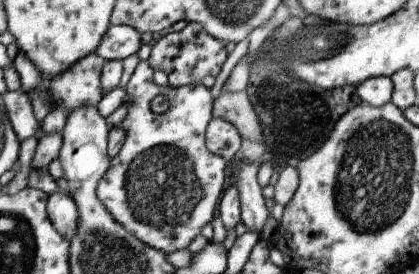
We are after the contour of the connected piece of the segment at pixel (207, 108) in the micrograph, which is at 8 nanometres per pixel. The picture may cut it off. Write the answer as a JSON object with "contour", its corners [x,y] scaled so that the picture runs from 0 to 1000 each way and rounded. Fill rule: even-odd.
{"contour":[[[339,219],[298,310],[308,409],[282,467],[301,482],[301,507],[282,566],[267,580],[258,631],[241,653],[232,708],[282,814],[348,894],[401,931],[413,916],[442,912],[449,887],[458,887],[458,872],[482,850],[482,828],[511,799],[520,741],[532,723],[530,704],[537,704],[544,595],[542,580],[504,555],[494,533],[494,474],[513,431],[513,365],[506,361],[501,325],[482,307],[427,321],[387,318],[365,292],[368,274],[370,252],[356,219]],[[382,343],[403,365],[403,394],[389,416],[363,405],[363,369]]]}

